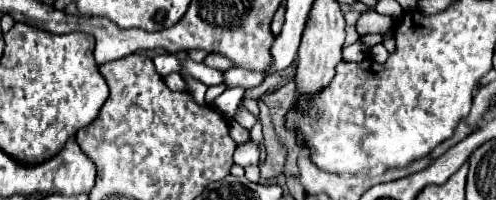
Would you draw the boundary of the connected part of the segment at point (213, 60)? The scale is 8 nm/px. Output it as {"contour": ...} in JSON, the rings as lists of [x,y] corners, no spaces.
{"contour":[[[211,53],[211,55],[205,59],[205,65],[211,67],[211,69],[219,69],[219,71],[227,71],[229,67],[233,67],[233,63],[229,65],[229,59],[225,59],[223,55],[217,55],[217,53]]]}

